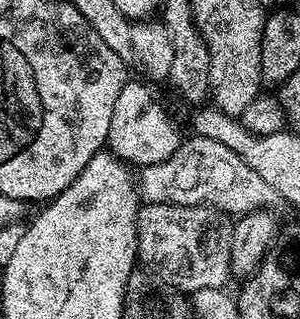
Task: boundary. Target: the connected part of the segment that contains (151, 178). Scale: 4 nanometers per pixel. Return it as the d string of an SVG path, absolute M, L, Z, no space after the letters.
M196 134L183 141L179 150L170 158L162 162L143 165L138 172L138 191L147 203L150 204L173 204L174 206L198 206L199 204L211 206L225 214L240 214L245 211L246 205L236 200L236 184L240 188L256 188L257 205L272 206L277 202L278 195L265 180L252 170L241 156L236 154L230 146L224 146L222 142L214 142L214 138L206 138L203 134Z

